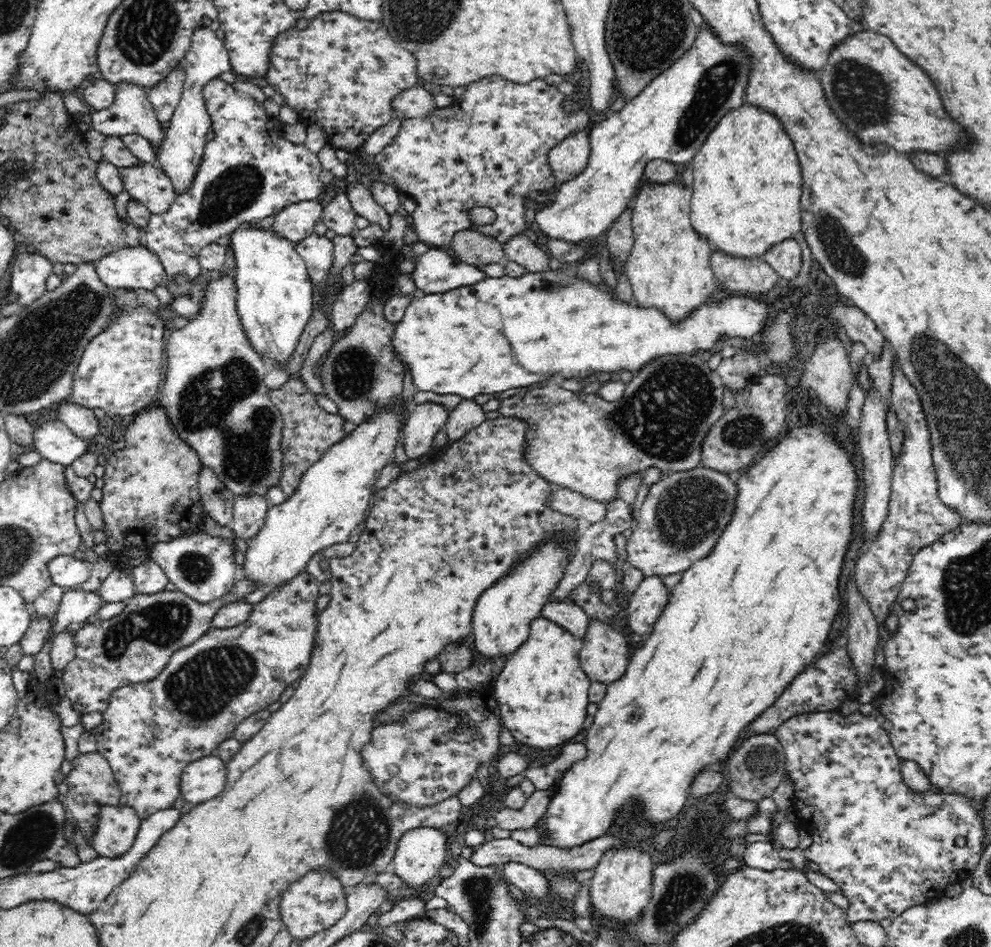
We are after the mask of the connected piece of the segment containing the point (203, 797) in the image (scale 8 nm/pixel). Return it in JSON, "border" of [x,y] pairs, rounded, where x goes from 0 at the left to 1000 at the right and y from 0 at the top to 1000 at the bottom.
{"border":[[[218,797],[204,798],[186,810],[182,832],[186,845],[202,849],[218,843],[228,830],[229,808]]]}

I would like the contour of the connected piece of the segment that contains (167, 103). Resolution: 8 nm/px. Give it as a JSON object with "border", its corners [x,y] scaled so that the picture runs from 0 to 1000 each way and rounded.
{"border":[[[182,65],[180,72],[176,72],[161,89],[148,94],[149,106],[153,109],[159,128],[168,129],[174,125],[183,106],[187,82],[187,71]]]}

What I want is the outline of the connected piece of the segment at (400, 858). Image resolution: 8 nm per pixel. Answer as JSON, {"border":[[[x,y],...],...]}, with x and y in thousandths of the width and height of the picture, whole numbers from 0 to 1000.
{"border":[[[417,874],[406,882],[398,901],[398,922],[413,937],[426,937],[453,908],[453,890],[444,874]]]}

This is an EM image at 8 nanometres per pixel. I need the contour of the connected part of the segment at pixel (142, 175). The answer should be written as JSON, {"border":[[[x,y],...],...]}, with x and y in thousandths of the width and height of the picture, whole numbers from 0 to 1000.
{"border":[[[142,172],[119,181],[125,202],[145,215],[153,227],[168,224],[179,208],[172,187],[157,173]]]}

